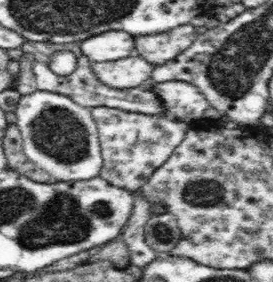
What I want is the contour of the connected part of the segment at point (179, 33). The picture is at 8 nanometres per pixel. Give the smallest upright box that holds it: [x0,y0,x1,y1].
[135,25,198,66]

